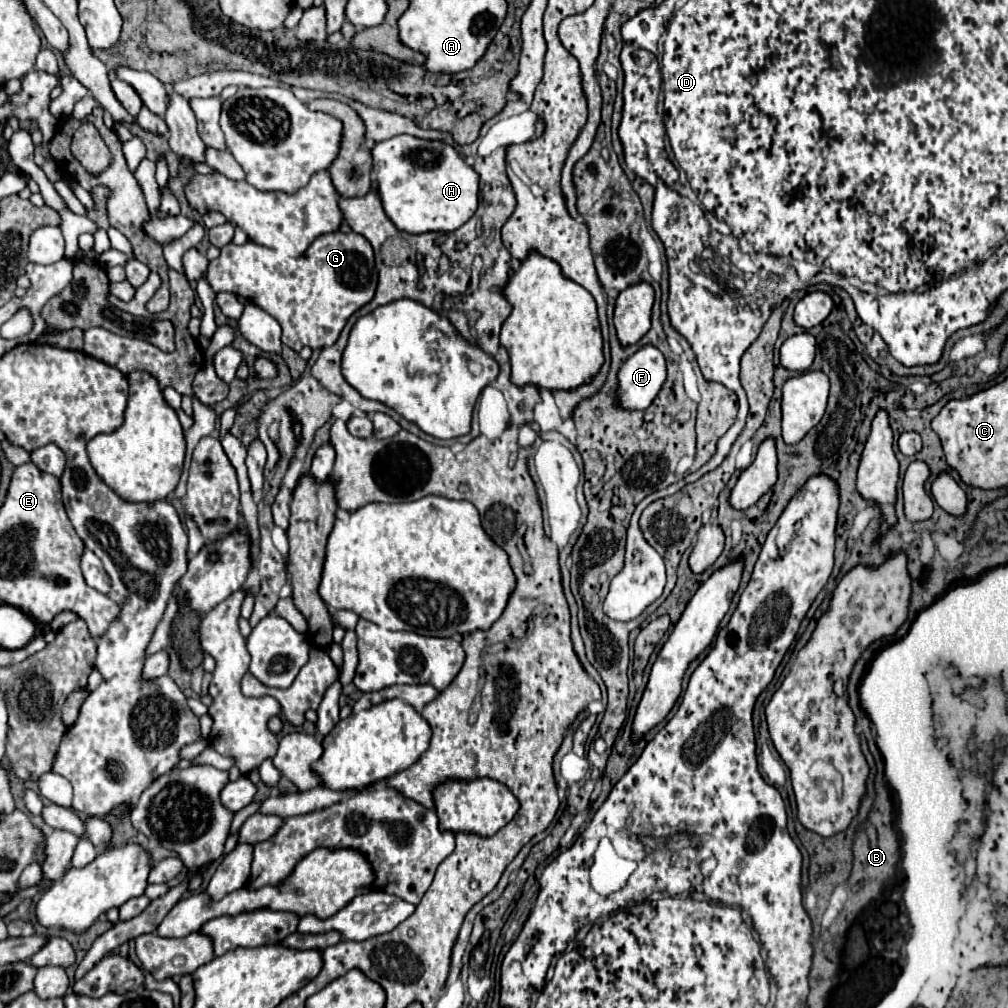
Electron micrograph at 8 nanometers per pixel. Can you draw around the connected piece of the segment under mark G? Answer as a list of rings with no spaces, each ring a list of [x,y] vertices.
[[[336,231],[336,233],[320,235],[308,247],[308,251],[296,259],[280,257],[280,253],[276,253],[274,249],[258,245],[254,241],[248,241],[242,247],[228,243],[226,247],[222,247],[220,257],[210,261],[206,279],[216,293],[228,291],[228,293],[240,295],[252,301],[254,305],[258,305],[260,309],[264,309],[266,313],[270,313],[282,327],[282,343],[294,351],[300,351],[302,347],[324,349],[338,341],[350,315],[356,313],[362,305],[366,305],[374,297],[376,283],[378,283],[378,271],[374,267],[372,247],[362,235]]]

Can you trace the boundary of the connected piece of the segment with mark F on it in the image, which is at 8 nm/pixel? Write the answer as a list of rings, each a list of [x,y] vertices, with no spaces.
[[[654,345],[640,347],[618,371],[618,401],[626,409],[646,409],[666,381],[666,359]]]

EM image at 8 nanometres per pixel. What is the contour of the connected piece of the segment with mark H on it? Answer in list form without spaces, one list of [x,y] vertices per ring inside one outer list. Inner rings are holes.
[[[396,135],[394,139],[376,143],[372,149],[374,171],[382,205],[392,223],[406,233],[444,231],[450,233],[462,227],[478,209],[478,173],[466,163],[466,159],[446,141],[428,141],[412,135]]]

